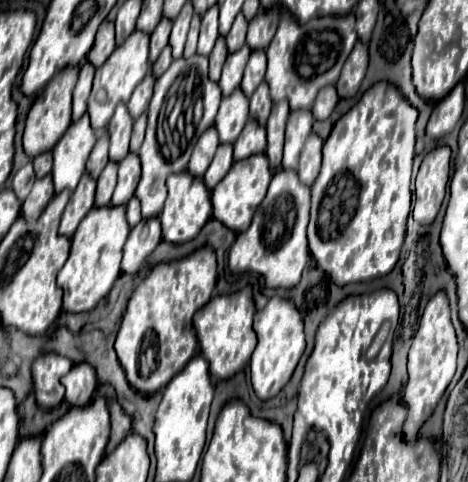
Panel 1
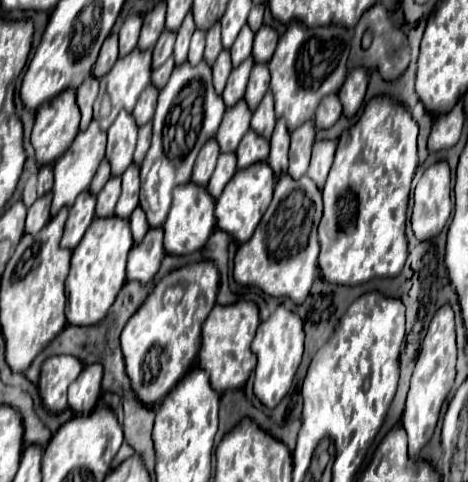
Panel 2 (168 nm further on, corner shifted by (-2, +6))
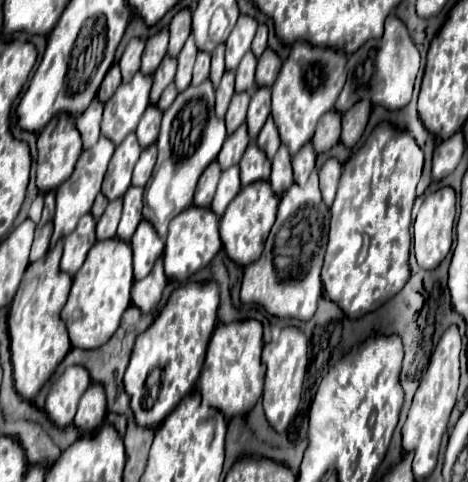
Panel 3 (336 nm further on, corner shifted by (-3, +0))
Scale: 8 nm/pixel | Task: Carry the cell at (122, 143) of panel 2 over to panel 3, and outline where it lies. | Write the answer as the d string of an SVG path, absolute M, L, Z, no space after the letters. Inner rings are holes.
M131 132L117 148L109 162L105 182L103 182L103 194L109 200L115 200L125 194L125 190L131 186L131 172L135 162L139 160L141 146L137 144L135 134Z

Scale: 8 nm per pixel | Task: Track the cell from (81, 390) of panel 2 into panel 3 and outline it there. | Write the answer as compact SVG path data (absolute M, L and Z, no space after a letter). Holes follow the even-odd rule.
M93 382L79 400L79 408L77 408L77 414L75 414L75 426L79 430L83 430L83 434L95 432L101 426L105 412L107 412L105 392L103 392L101 384Z

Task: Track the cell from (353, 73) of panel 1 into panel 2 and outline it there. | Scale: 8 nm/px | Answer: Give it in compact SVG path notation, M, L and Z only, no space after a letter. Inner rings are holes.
M356 68L346 76L346 82L338 92L346 118L354 118L356 112L360 110L366 96L366 86L368 86L368 74L364 68Z

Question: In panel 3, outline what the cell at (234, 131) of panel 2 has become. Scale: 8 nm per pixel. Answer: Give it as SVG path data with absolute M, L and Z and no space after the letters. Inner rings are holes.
M241 124L233 134L227 136L219 156L217 156L217 162L221 164L221 170L233 166L233 164L239 164L245 148L249 144L249 134L247 134L247 124Z

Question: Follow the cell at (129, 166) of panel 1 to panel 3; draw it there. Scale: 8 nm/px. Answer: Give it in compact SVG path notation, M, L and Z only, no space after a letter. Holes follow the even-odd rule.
M131 186L123 196L123 216L117 228L117 238L131 240L137 224L141 222L141 208L143 208L143 188Z

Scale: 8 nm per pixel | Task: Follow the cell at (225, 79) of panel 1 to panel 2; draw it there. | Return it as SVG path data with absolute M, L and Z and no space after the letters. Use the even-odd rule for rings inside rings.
M248 58L244 60L238 68L232 70L230 78L228 78L228 84L226 84L226 90L222 94L224 98L224 104L228 108L232 108L236 102L240 102L244 98L244 92L246 92L246 84L248 84L248 76L250 76L250 70L254 66L254 60Z

